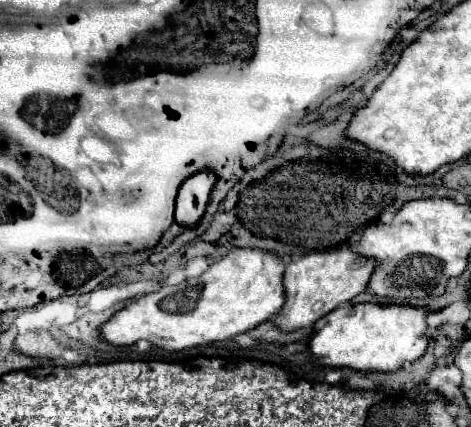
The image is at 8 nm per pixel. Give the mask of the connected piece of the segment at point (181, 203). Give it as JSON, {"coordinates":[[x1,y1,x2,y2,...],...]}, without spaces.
{"coordinates":[[211,167,199,169,197,173,189,175,177,193,175,199,175,221,187,227,195,227,205,213,205,205,209,199,211,189,217,183,217,173]]}

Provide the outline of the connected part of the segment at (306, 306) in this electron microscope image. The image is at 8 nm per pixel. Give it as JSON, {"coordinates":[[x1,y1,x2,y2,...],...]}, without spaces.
{"coordinates":[[351,249,309,253,297,261,287,263,283,275,285,305,273,317,273,325,283,333,313,327,317,319,321,319,323,315,331,313,339,305,347,303,349,299,365,291,371,273,373,273,373,261,355,255]]}

